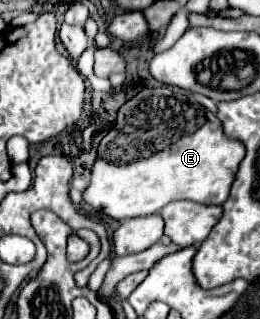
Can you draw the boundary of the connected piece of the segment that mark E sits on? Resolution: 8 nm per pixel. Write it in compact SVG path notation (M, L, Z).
M177 86L143 88L119 108L113 130L107 132L97 146L97 160L91 168L91 180L83 192L83 202L119 222L159 214L161 208L173 200L191 200L197 204L217 206L225 202L225 196L229 196L233 176L243 156L243 144L229 140L223 134L217 116L195 102L191 92Z

